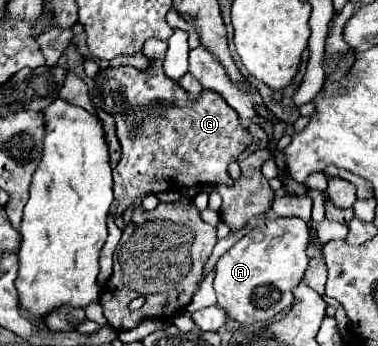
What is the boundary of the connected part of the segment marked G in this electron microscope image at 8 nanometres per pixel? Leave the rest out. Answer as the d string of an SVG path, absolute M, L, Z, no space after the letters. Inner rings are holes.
M156 38L148 39L143 46L143 53L154 60L154 64L148 71L138 71L134 67L106 67L100 69L100 73L94 79L94 91L92 101L96 107L106 111L116 121L116 135L122 147L122 159L118 167L112 171L114 179L114 197L120 201L116 215L122 215L122 211L128 205L140 207L140 201L146 197L146 193L152 191L168 191L174 185L174 191L182 191L190 185L230 185L234 183L226 171L226 167L240 157L240 153L252 143L252 135L246 127L240 125L238 115L234 109L226 105L226 101L216 93L204 89L198 103L192 103L186 95L186 91L176 85L172 79L166 77L162 63L166 57L168 41Z

